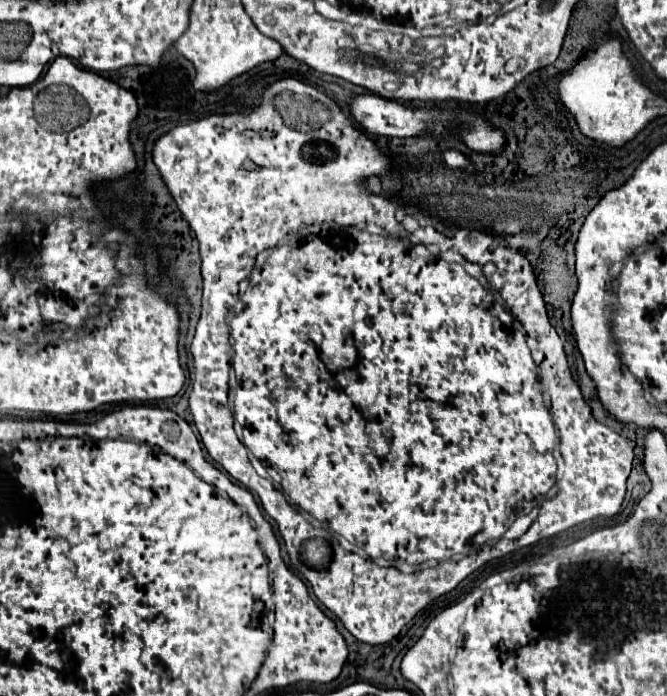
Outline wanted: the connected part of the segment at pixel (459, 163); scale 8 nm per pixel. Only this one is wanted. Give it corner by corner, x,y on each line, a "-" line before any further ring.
446,150
442,154
442,158
448,164
448,168
466,168
466,170
472,170
474,168
472,162
464,154
460,154
458,150

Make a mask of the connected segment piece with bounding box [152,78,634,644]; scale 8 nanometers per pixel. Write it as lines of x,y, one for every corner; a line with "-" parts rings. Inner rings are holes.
284,78
284,80
278,80
278,82
274,82
274,84
270,84
270,86
268,86
268,88
266,88
266,92
264,92
264,96
262,96
262,102
260,102
260,106
256,106
256,108
254,108
254,110
252,110
252,112
250,112
250,114
226,114
226,116
208,116
208,118
202,118
202,120
198,120
198,122
190,122
190,124
184,124
184,126
176,126
176,128
174,128
174,130
172,130
172,132
168,132
168,134
164,134
164,136
162,136
162,138
160,138
160,140
158,140
158,142
156,142
156,144
154,144
154,152
152,152
152,156
154,156
154,164
156,164
156,166
158,166
158,170
160,170
160,174
162,174
162,178
164,178
164,182
166,182
166,186
168,186
168,190
170,190
170,194
172,194
172,196
174,196
174,200
176,200
176,204
178,204
178,208
180,208
180,212
182,212
182,216
184,216
184,220
188,220
188,224
190,224
190,228
192,228
192,230
194,230
194,234
196,234
196,238
198,238
198,242
200,242
200,256
202,256
202,278
204,278
204,296
202,296
202,314
200,314
200,320
198,320
198,324
196,324
196,334
194,334
194,340
192,340
192,358
194,358
194,372
196,372
196,380
194,380
194,384
192,384
192,394
190,394
190,412
192,412
192,416
194,416
194,424
196,424
196,428
198,428
198,432
200,432
200,436
202,436
202,442
204,442
204,446
206,446
206,450
208,450
208,454
210,454
210,458
212,458
212,460
214,460
214,462
218,462
218,464
220,464
220,466
222,466
222,468
224,468
224,470
226,470
226,472
228,472
228,474
230,474
230,476
232,476
232,478
234,478
234,480
236,480
236,482
240,482
240,484
242,484
242,486
244,486
244,488
248,488
248,490
250,490
250,492
254,492
254,494
258,494
258,498
260,498
260,504
262,504
262,508
264,508
264,512
266,512
266,514
268,514
268,516
270,516
270,518
274,518
274,520
276,520
276,522
278,522
278,530
280,530
280,534
282,534
282,538
284,538
284,542
286,542
286,548
288,548
288,552
290,552
290,560
292,560
292,566
294,566
294,568
298,568
298,570
300,570
300,572
302,572
302,574
304,574
304,578
306,578
306,580
308,580
308,582
310,582
310,586
312,586
312,592
314,592
314,594
316,594
316,598
318,598
318,600
320,600
320,602
322,602
322,604
324,604
324,606
326,606
326,608
328,608
328,610
330,610
330,612
334,612
334,614
336,614
336,616
338,616
338,618
340,618
340,620
342,620
342,624
344,624
344,626
346,626
346,628
348,628
348,630
350,630
350,634
352,634
352,636
354,636
354,638
358,638
358,640
360,640
360,642
366,642
366,644
386,644
386,642
390,642
390,640
392,640
392,638
396,638
396,636
398,636
398,634
400,634
400,630
402,630
402,628
404,628
404,626
406,626
406,624
408,624
408,622
410,622
410,620
412,620
412,618
414,618
414,616
416,616
416,614
418,614
418,612
420,612
420,610
422,610
422,608
424,608
424,606
426,606
426,604
428,604
428,602
432,602
432,600
434,600
434,598
438,598
438,596
442,596
442,594
448,594
448,592
450,592
450,590
454,590
454,588
456,588
456,586
458,586
458,584
460,584
460,582
462,582
462,580
464,580
464,578
466,578
466,576
468,576
468,574
472,574
472,572
474,572
474,570
476,570
476,568
478,568
478,566
482,566
482,564
484,564
484,562
486,562
486,560
488,560
488,558
480,558
480,554
482,554
482,550
480,550
480,552
478,552
478,548
482,548
482,546
484,546
484,544
489,544
489,545
492,545
492,544
494,544
494,542
496,542
496,541
499,541
499,540
498,540
498,538
502,538
502,536
503,536
503,537
504,537
504,538
506,538
506,539
508,539
508,540
511,540
511,541
514,541
514,540
517,540
517,539
518,539
518,538
520,538
520,537
521,537
521,536
522,536
522,535
523,535
523,534
524,534
524,533
525,533
525,532
526,532
526,531
527,531
527,530
528,530
528,532
526,532
526,546
530,546
530,544
534,544
534,542
538,542
538,540
542,540
542,538
550,538
550,536
554,536
554,534
558,534
558,532
562,532
562,530
568,530
568,528
572,528
572,526
576,526
576,524
580,524
580,522
586,522
586,520
592,520
592,518
598,518
598,516
606,516
606,518
610,518
610,516
614,516
614,514
616,514
616,512
618,512
618,510
620,510
620,506
622,506
622,500
624,500
624,494
626,494
626,478
628,478
628,474
630,474
630,470
632,470
632,460
634,460
634,454
632,454
632,448
630,448
630,444
628,444
628,442
626,442
626,440
624,440
624,438
622,438
622,436
620,436
620,434
618,434
618,432
614,432
614,430
610,430
610,428
608,428
608,426
604,426
604,424
600,424
600,422
598,422
598,420
594,420
594,416
592,416
592,412
590,412
590,406
588,406
588,404
586,404
586,400
584,400
584,396
582,396
582,392
580,392
580,386
578,386
578,384
576,384
576,380
574,380
574,378
572,378
572,374
570,374
570,368
568,368
568,360
566,360
566,352
564,352
564,346
562,346
562,340
560,340
560,336
558,336
558,334
556,334
556,330
554,330
554,326
552,326
552,324
550,324
550,320
548,320
548,312
546,312
546,304
544,304
544,296
542,296
542,292
540,292
540,288
538,288
538,284
536,284
536,276
534,276
534,268
532,268
532,266
530,266
530,262
528,262
528,258
526,258
526,256
524,256
524,252
522,252
522,250
520,250
520,248
516,248
516,246
514,246
514,244
508,244
508,240
504,240
504,238
502,238
502,236
494,236
494,234
486,234
486,250
492,250
492,264
496,264
496,272
494,272
494,274
492,274
492,276
488,276
488,284
490,284
490,288
494,288
494,290
500,290
500,294
502,294
502,298
504,298
504,300
506,300
506,306
508,306
508,308
506,308
506,306
504,306
504,304
500,304
500,302
498,302
498,300
496,300
496,298
494,298
494,294
492,294
492,292
490,292
490,290
488,290
488,288
486,288
486,286
482,286
482,284
480,284
480,282
478,282
478,278
474,278
474,276
470,276
470,274
468,274
468,272
466,272
466,270
464,270
464,266
462,266
462,264
456,264
456,262
446,262
446,260
442,260
442,256
440,256
440,252
436,252
436,254
434,254
434,252
432,252
432,250
428,250
428,248
422,248
422,245
425,245
425,246
429,246
429,245
435,245
435,244
436,244
436,235
442,235
442,234
441,234
441,233
440,233
440,232
438,232
438,231
437,231
437,230
436,230
436,229
435,229
435,228
434,228
434,227
433,227
433,226
426,226
426,227
419,227
419,228
418,228
418,229
417,229
417,230
415,230
415,231
414,231
414,232
413,232
413,233
410,233
410,234
409,234
409,235
407,235
407,232
406,232
406,231
405,231
405,232
404,232
404,231
402,231
402,230
401,230
401,223
400,223
400,222
398,222
398,221
397,221
397,219
396,219
396,217
395,217
395,212
396,212
396,204
395,204
395,201
394,201
394,192
396,192
396,190
398,190
398,180
400,180
400,174
398,174
398,172
394,172
394,166
392,166
392,152
390,152
390,150
388,150
388,148
384,148
384,146
380,146
380,144
376,144
376,142
374,142
374,140
372,140
372,138
370,138
370,136
368,136
368,134
366,134
366,132
362,132
362,130
358,130
358,128
356,128
356,126
354,126
354,122
352,122
352,120
350,120
350,118
348,118
348,116
346,116
346,114
344,114
344,112
342,112
342,108
340,108
340,106
338,106
338,104
336,104
336,102
334,102
334,100
332,100
332,98
330,98
330,96
328,96
328,94
324,94
324,92
320,92
320,90
316,90
316,88
312,88
312,86
308,86
308,84
302,84
302,82
298,82
298,80
294,80
294,78
-
370,176
378,176
378,178
379,178
379,179
380,179
380,181
381,181
381,184
382,184
382,191
381,191
381,192
380,192
380,193
379,193
379,194
377,194
377,195
376,195
376,194
372,194
372,193
370,193
370,192
369,192
369,191
368,191
368,190
367,190
367,188
366,188
366,180
368,180
368,178
370,178
-
371,223
375,223
375,224
377,224
377,225
379,225
379,226
381,226
381,227
383,227
383,228
384,228
384,229
385,229
385,230
386,230
386,231
388,231
388,232
389,232
389,234
390,234
390,235
391,235
391,236
382,236
382,234
370,234
370,232
368,232
368,230
358,230
358,228
362,228
362,226
364,226
364,224
371,224
-
405,235
406,235
406,236
408,236
408,238
409,238
409,240
410,240
410,242
406,242
406,240
402,240
402,238
403,238
403,237
404,237
404,236
405,236
-
264,250
272,250
272,252
270,252
270,254
268,254
268,258
266,258
266,262
264,262
264,264
262,264
262,267
260,267
260,268
256,268
256,267
255,267
255,268
254,268
254,262
256,262
256,256
258,256
258,254
260,254
260,252
264,252
-
246,278
249,278
249,280
250,280
250,282
251,282
251,285
252,285
252,286
254,286
254,288
248,288
248,290
246,290
246,294
244,294
244,296
242,296
242,295
243,295
243,294
240,294
240,292
239,292
239,301
238,301
238,303
237,303
237,304
236,304
236,306
235,306
235,307
236,307
236,308
235,308
235,307
234,307
234,300
238,300
238,284
240,284
240,282
242,282
242,280
246,280
-
531,336
534,336
534,338
536,338
536,342
538,342
538,346
540,346
540,348
542,348
542,352
544,352
544,362
542,362
542,364
540,364
540,362
536,362
536,361
535,361
535,362
534,362
534,360
532,360
532,356
530,356
530,348
528,348
528,347
529,347
529,345
535,345
535,340
534,340
534,341
532,341
532,337
531,337
-
228,374
230,374
230,376
229,376
229,390
230,390
230,388
231,388
231,387
234,387
234,386
236,386
236,389
237,389
237,379
236,379
236,376
238,376
238,390
236,390
236,398
234,398
234,408
238,408
238,422
237,422
237,421
236,421
236,420
235,420
235,418
232,418
232,414
233,414
233,417
234,417
234,415
235,415
235,414
234,414
234,411
232,411
232,412
230,412
230,407
231,407
231,406
230,406
230,403
229,403
229,401
228,401
228,396
229,396
229,393
228,393
-
542,390
544,390
544,392
548,392
548,394
552,394
552,416
554,416
554,420
552,420
552,416
551,416
551,414
550,414
550,402
549,402
549,405
547,405
547,403
546,403
546,402
545,402
545,400
544,400
544,398
542,398
-
248,450
250,450
250,452
252,452
252,454
254,454
254,456
256,456
256,458
258,458
258,460
260,460
260,462
262,462
262,464
264,464
264,466
266,466
266,472
268,472
268,476
270,476
270,478
272,478
272,480
274,480
274,482
276,482
276,484
278,484
278,486
280,486
280,487
277,487
277,488
274,488
274,486
272,486
272,485
273,485
273,484
272,484
272,482
270,482
270,480
268,480
268,479
267,479
267,480
264,480
264,478
260,478
260,476
258,476
258,474
256,474
256,470
254,470
254,468
252,468
252,464
250,464
250,460
248,460
248,458
249,458
249,451
248,451
-
553,487
554,487
554,491
556,491
556,492
555,492
555,493
556,493
556,494
555,494
555,495
556,495
556,496
554,496
554,498
550,498
550,500
546,500
546,502
544,502
544,504
542,504
542,506
540,506
540,514
538,514
538,513
539,513
539,508
538,508
538,507
537,507
537,506
539,506
539,505
540,505
540,504
541,504
541,502
540,502
540,500
544,500
544,499
545,499
545,498
546,498
546,497
548,497
548,496
547,496
547,495
548,495
548,493
549,493
549,492
550,492
550,490
551,490
551,488
553,488
-
319,528
323,528
323,529
326,529
326,530
327,530
327,531
328,531
328,532
329,532
329,534
330,534
330,531
329,531
329,529
328,529
328,528
330,528
330,530
332,530
332,532
334,532
334,534
338,534
338,536
342,536
342,538
346,538
346,540
348,540
348,542
351,542
351,543
349,543
349,546
350,546
350,548
349,548
349,551
346,551
346,550
345,550
345,549
344,549
344,547
343,547
343,546
342,546
342,543
340,543
340,544
339,544
339,543
338,543
338,541
336,541
336,540
335,540
335,543
334,543
334,542
333,542
333,540
332,540
332,537
330,537
330,539
328,539
328,540
329,540
329,541
330,541
330,544
331,544
331,547
332,547
332,550
333,550
333,552
332,552
332,558
330,558
330,562
328,562
328,566
326,566
326,568
322,568
322,570
314,570
314,568
308,568
308,566
306,566
306,564
304,564
304,562
302,562
302,560
300,560
300,556
298,556
298,552
300,552
300,550
302,550
302,544
304,544
304,542
306,542
306,540
310,540
310,538
324,538
324,530
318,530
318,529
319,529
-
424,562
430,562
430,563
438,563
438,562
440,562
440,564
436,564
436,566
432,566
432,568
424,568
424,570
420,570
420,572
414,572
414,574
410,574
410,573
409,573
409,574
406,574
406,573
405,573
405,574
402,574
402,573
403,573
403,572
402,572
402,567
401,567
401,565
402,565
402,564
403,564
403,563
406,563
406,564
408,564
408,565
411,565
411,564
412,564
412,566
414,566
414,564
424,564

